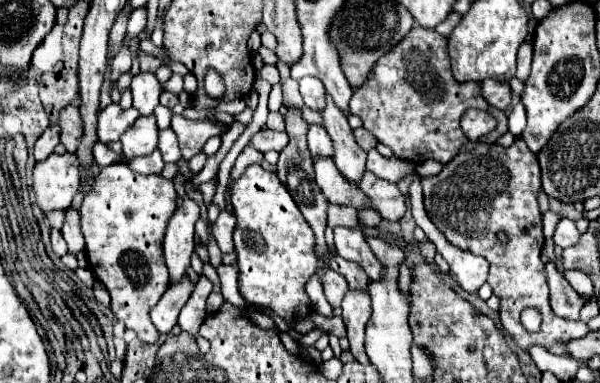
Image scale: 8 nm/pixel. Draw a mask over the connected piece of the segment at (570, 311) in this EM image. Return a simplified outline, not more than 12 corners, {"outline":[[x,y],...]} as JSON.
{"outline":[[553,263],[545,265],[551,309],[563,319],[579,319],[581,295]]}

